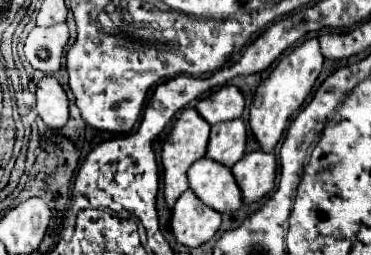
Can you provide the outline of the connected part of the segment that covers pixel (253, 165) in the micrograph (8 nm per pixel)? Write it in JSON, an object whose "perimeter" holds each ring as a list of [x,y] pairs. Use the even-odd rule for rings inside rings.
{"perimeter":[[[261,150],[245,154],[233,168],[233,176],[237,178],[237,186],[241,188],[243,202],[251,204],[269,194],[275,186],[275,170],[277,162],[273,154],[265,154]]]}

